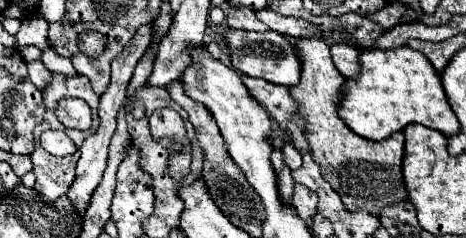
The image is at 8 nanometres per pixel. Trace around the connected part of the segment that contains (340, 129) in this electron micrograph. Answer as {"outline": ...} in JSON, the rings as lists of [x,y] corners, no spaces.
{"outline":[[[296,38],[302,76],[296,86],[290,88],[294,102],[298,104],[298,116],[304,120],[304,134],[318,162],[324,180],[340,194],[346,210],[368,210],[378,216],[384,206],[406,200],[406,188],[402,182],[402,156],[404,156],[404,134],[374,142],[354,134],[336,114],[336,102],[342,88],[342,74],[330,60],[330,48],[322,38]]]}

